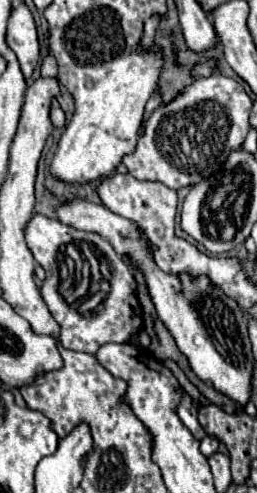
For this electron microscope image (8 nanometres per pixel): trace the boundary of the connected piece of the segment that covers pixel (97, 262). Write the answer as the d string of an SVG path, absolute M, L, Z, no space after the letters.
M34 213L26 227L26 245L46 271L42 299L60 323L60 341L66 349L94 355L106 343L130 343L138 335L142 307L136 297L136 281L110 241Z

